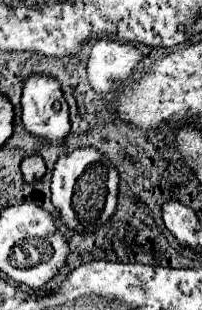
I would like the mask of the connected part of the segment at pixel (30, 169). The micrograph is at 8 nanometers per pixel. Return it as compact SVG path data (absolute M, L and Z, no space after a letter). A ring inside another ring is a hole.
M34 154L34 156L26 156L22 160L22 174L24 174L24 180L26 182L34 182L34 180L40 180L46 172L46 166L44 166L44 160L42 156Z

